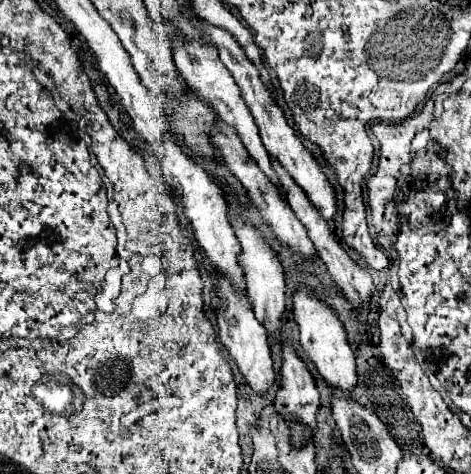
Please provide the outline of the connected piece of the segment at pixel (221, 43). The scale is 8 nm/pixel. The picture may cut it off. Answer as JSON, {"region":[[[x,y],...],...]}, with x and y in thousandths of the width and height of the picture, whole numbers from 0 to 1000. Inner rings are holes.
{"region":[[[425,42],[425,59],[450,80],[450,89],[454,89],[459,101],[463,101],[463,114],[467,114],[471,135],[488,148],[488,156],[497,160],[501,177],[510,181],[510,198],[514,198],[522,224],[531,228],[531,236],[535,236],[535,245],[539,245],[539,257],[544,257],[544,266],[548,266],[548,274],[552,274],[552,291],[556,291],[556,304],[561,304],[565,321],[569,321],[577,333],[586,333],[586,338],[594,342],[594,350],[624,376],[624,384],[650,405],[654,422],[675,439],[675,447],[684,451],[684,460],[688,460],[692,468],[709,468],[709,451],[713,451],[713,443],[718,443],[718,435],[713,435],[713,422],[718,422],[718,418],[713,418],[709,392],[701,388],[701,380],[696,380],[692,367],[688,367],[684,342],[662,329],[662,321],[637,300],[637,287],[611,266],[599,228],[590,228],[590,224],[577,215],[577,207],[573,207],[573,198],[569,198],[569,186],[556,177],[552,160],[548,160],[548,148],[535,143],[535,131],[527,131],[527,122],[518,118],[518,110],[514,110],[510,97],[505,97],[505,89],[493,80],[493,72],[480,72],[480,63],[467,63],[467,59],[459,59],[459,55],[446,55],[446,51],[437,51],[437,46],[429,46],[429,42]]]}

